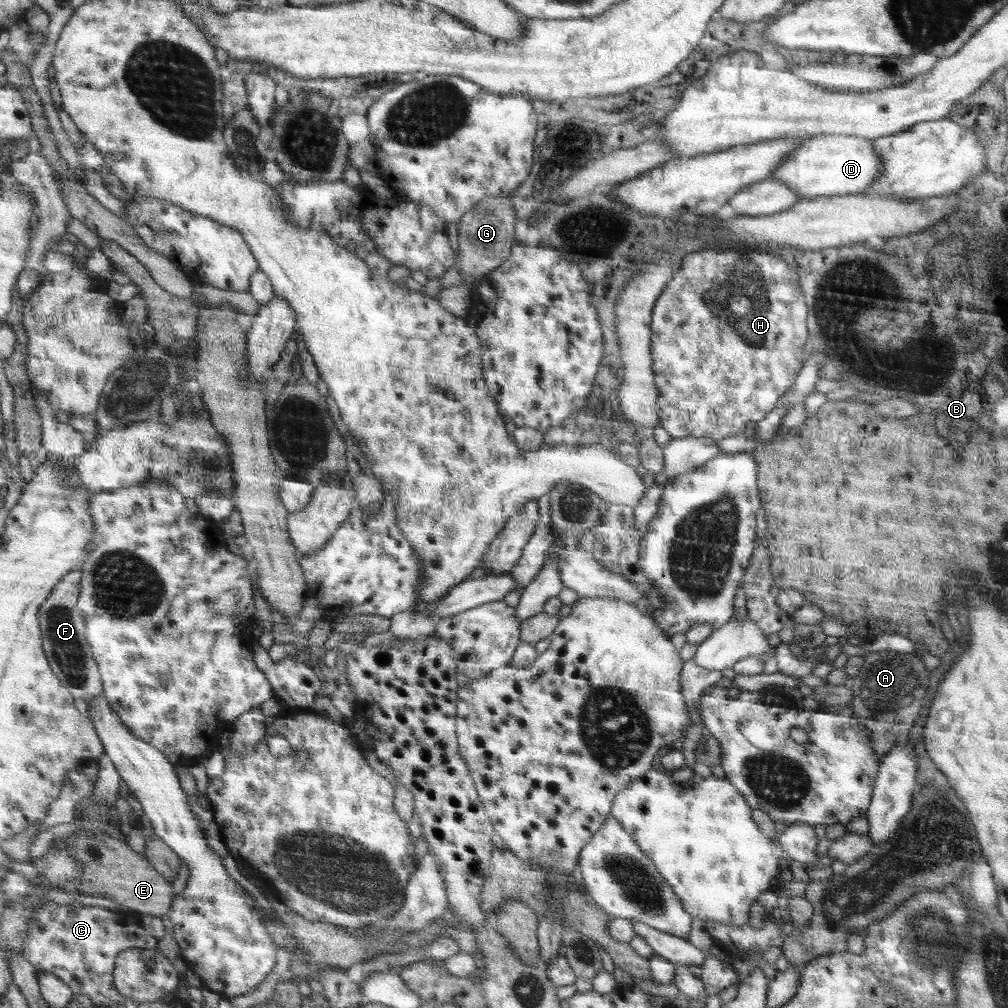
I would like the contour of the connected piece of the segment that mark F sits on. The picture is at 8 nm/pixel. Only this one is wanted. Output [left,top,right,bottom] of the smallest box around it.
[40,567,105,705]

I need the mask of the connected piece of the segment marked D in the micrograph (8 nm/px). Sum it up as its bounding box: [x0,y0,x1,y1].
[771,134,883,198]

